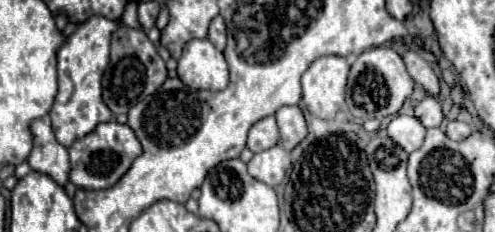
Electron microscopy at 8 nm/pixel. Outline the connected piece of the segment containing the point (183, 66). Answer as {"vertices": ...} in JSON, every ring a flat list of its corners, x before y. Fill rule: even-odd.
{"vertices":[[192,39,178,59,178,77,192,89,218,91,228,85,228,65,208,39]]}

